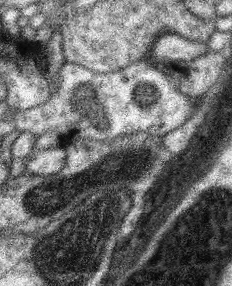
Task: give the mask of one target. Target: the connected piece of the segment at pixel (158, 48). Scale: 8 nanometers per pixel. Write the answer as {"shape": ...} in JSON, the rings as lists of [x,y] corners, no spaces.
{"shape":[[[171,32],[157,38],[145,59],[156,66],[159,63],[192,61],[208,52],[207,43],[190,41]]]}

